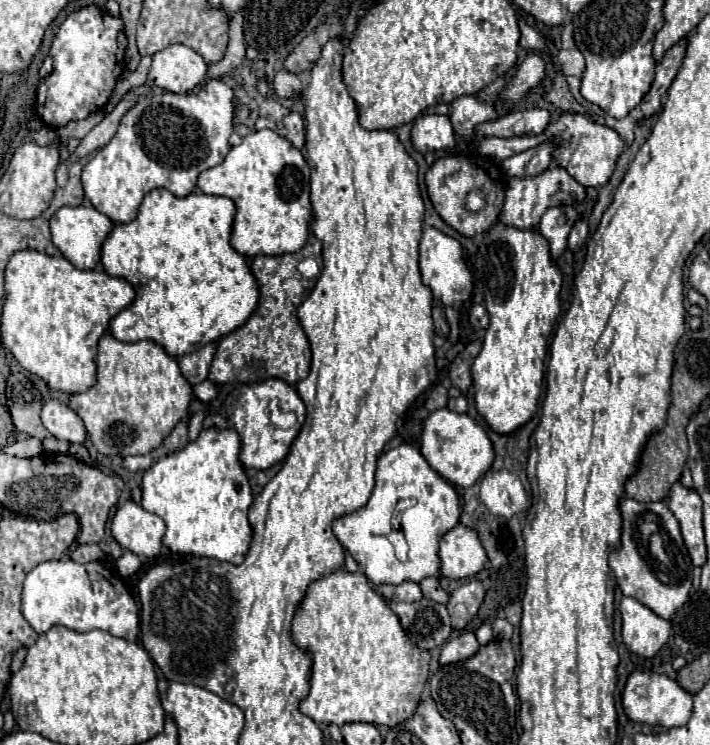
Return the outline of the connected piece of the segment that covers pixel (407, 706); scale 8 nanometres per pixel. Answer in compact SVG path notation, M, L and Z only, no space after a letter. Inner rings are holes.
M340 569L330 573L328 577L314 581L308 587L306 597L294 617L292 635L296 645L308 649L314 655L310 695L300 703L300 711L312 717L318 725L366 721L374 725L394 727L402 721L408 721L416 713L420 693L430 673L430 651L416 647L408 639L398 615L392 611L388 601L380 593L376 593L362 571L350 573L346 569Z

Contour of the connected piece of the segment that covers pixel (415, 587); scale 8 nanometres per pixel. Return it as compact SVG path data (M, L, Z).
M400 583L400 585L380 585L376 587L388 601L406 601L406 603L414 603L414 601L420 601L424 595L422 595L422 589L418 583Z

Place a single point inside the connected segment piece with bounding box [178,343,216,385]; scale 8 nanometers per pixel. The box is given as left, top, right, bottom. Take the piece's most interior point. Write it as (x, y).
(195, 366)

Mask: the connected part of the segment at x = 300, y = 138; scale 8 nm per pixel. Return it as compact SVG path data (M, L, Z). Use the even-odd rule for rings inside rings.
M288 113L284 117L284 127L286 127L286 137L298 147L304 147L304 119L300 113Z

